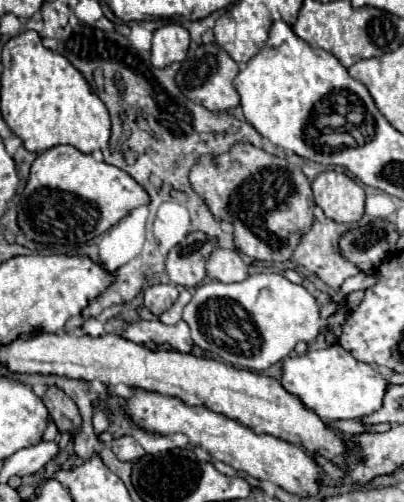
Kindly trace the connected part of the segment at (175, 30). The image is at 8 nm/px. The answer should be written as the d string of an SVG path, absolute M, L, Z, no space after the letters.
M165 24L153 32L151 64L165 68L173 62L183 62L189 50L189 32L181 24Z

